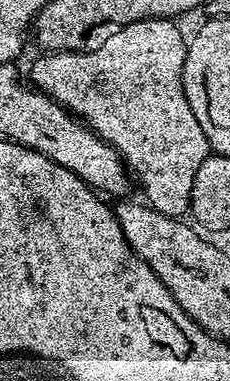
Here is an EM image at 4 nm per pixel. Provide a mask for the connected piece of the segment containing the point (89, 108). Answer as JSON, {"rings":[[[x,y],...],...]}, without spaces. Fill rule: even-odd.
{"rings":[[[145,18],[127,26],[121,26],[116,32],[112,32],[112,36],[108,36],[108,40],[104,40],[104,44],[100,48],[95,50],[56,50],[39,53],[39,58],[30,66],[31,79],[29,78],[29,81],[37,89],[47,94],[52,101],[59,102],[75,118],[85,122],[99,138],[103,138],[112,148],[116,148],[116,152],[126,163],[129,173],[136,179],[137,185],[138,182],[142,185],[143,196],[141,195],[141,197],[145,199],[153,210],[169,218],[182,218],[189,211],[196,172],[199,171],[200,164],[204,162],[205,158],[212,154],[208,140],[204,136],[204,128],[200,128],[200,120],[196,120],[196,112],[192,112],[192,104],[188,104],[188,96],[184,92],[182,73],[184,72],[188,38],[187,35],[182,35],[182,30],[177,26],[178,24],[177,21],[168,18]]]}

